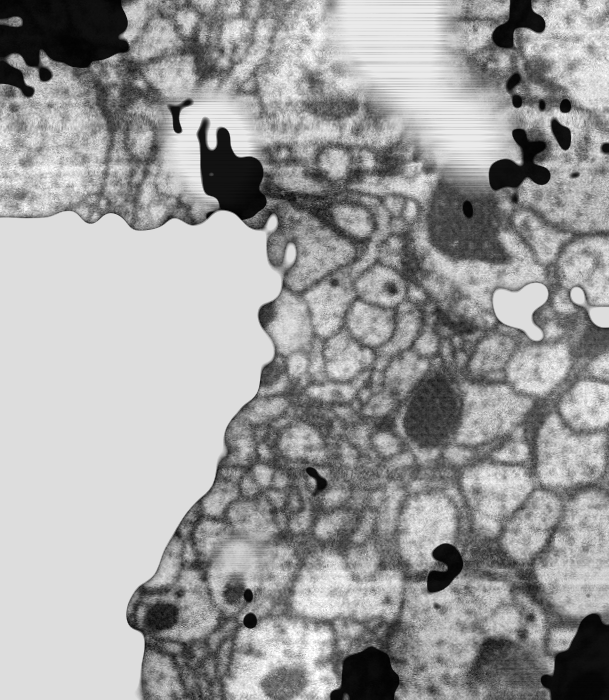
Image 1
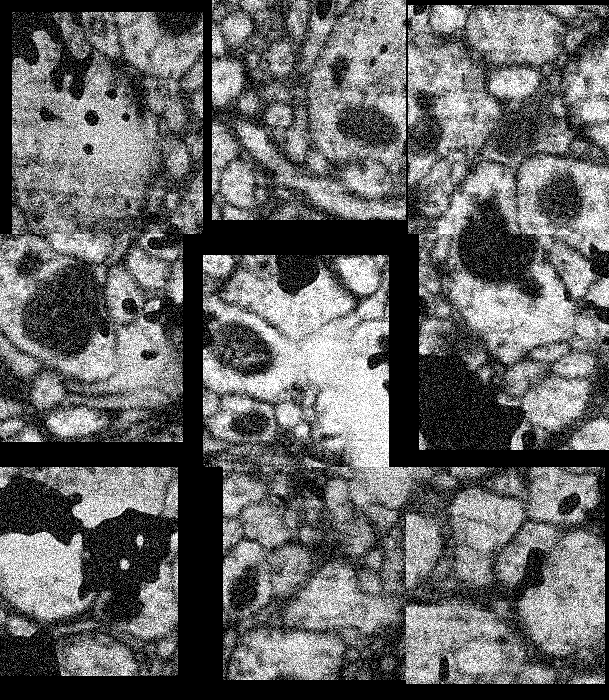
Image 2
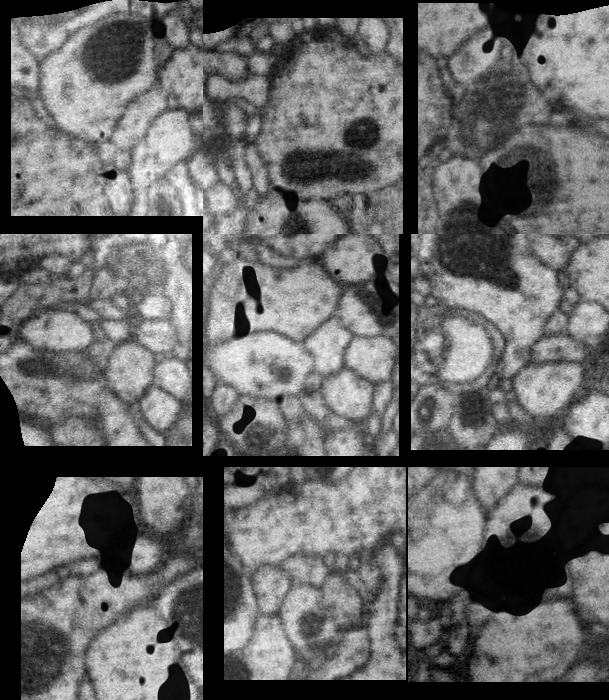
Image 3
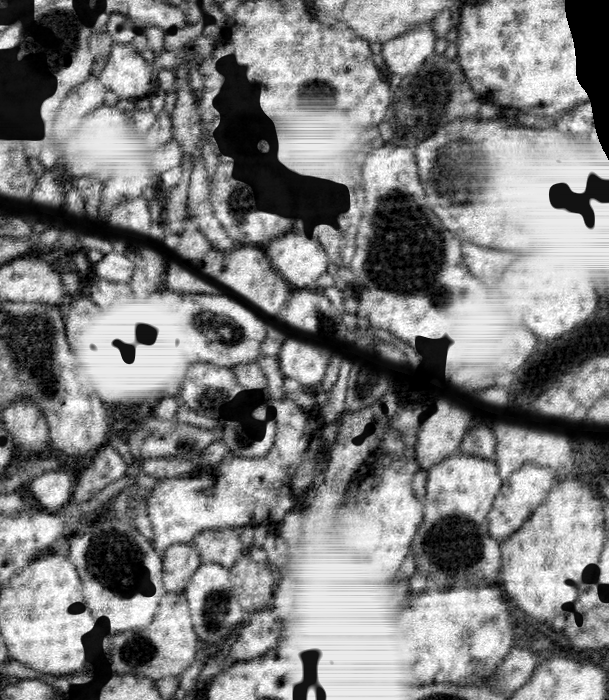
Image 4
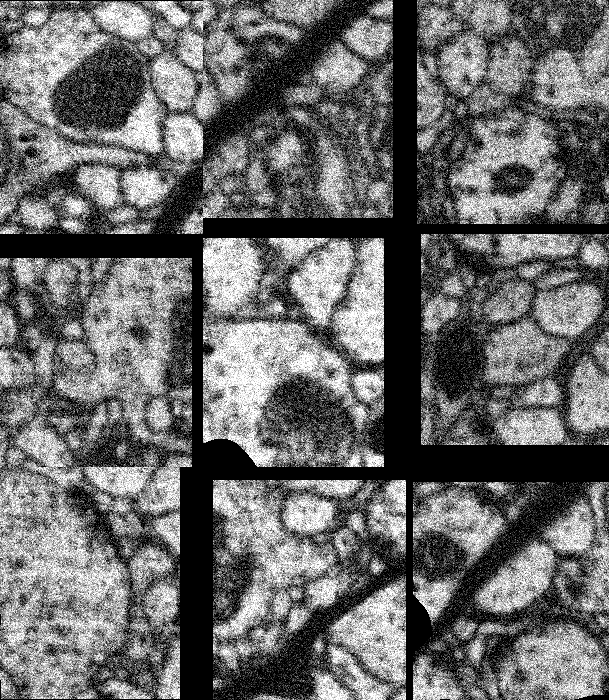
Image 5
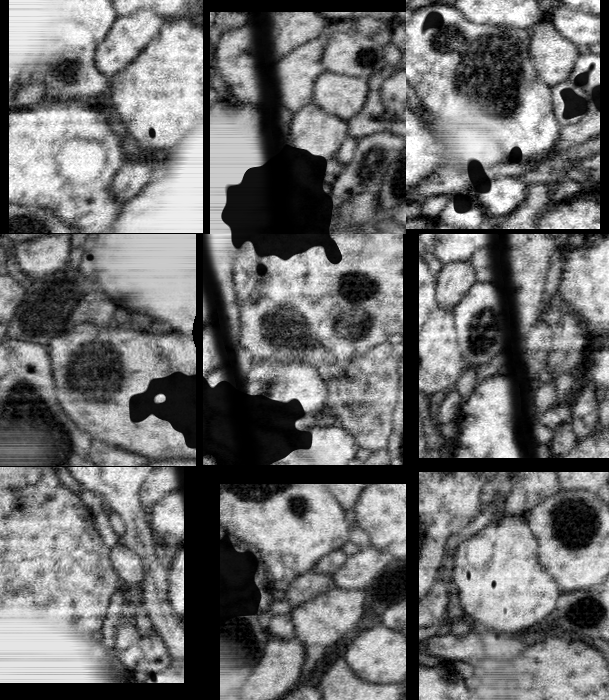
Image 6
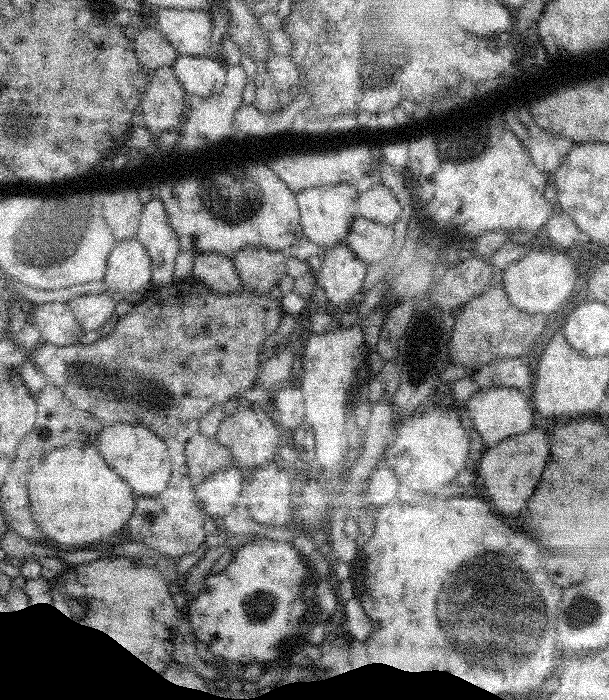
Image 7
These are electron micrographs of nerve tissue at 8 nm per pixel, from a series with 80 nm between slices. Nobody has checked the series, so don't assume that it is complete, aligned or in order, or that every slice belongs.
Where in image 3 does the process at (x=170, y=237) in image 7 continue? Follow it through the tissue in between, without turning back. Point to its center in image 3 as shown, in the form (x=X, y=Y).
(x=175, y=376)

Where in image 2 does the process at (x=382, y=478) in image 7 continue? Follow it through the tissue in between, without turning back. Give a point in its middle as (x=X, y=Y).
(x=330, y=600)

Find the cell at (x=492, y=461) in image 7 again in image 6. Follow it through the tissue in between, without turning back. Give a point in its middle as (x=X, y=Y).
(x=129, y=35)

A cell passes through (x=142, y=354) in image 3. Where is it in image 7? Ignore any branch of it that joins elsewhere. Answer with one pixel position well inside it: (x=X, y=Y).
(x=122, y=206)

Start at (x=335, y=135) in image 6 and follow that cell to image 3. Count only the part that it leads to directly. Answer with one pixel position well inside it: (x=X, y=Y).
(x=350, y=395)

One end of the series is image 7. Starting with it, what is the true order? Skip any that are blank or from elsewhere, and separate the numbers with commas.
7, 5, 1, 2, 6, 4, 3

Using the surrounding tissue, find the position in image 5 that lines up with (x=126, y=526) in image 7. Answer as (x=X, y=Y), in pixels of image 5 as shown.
(x=559, y=592)

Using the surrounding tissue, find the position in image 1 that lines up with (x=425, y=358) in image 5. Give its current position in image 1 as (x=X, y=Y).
(x=400, y=420)

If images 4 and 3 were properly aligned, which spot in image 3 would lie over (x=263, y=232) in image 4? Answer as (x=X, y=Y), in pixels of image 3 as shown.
(x=317, y=242)

